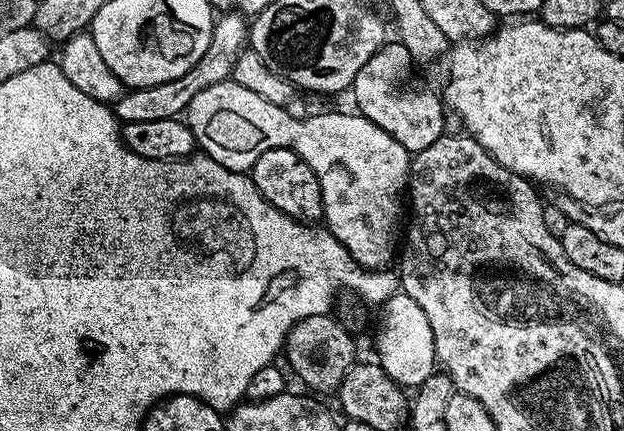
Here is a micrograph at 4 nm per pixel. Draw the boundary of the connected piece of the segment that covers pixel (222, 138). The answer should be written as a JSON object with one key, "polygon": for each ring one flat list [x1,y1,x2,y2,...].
{"polygon":[[225,81,218,85,210,85,206,89,202,89,202,93,196,94,194,101,190,101,186,112,186,122,188,127,194,133,197,148,203,154,208,155,214,161,218,161,218,165,226,165,226,169,231,171,251,172,254,161,258,161,258,157,262,157,262,153,266,153,270,149,290,149,294,153,298,153,298,157,302,157,302,161,306,161,306,165,310,165,310,169,314,169,314,173,320,182,322,189,322,201,324,202,323,222,326,224,326,230,338,240,348,254,352,256,352,262,360,269,384,269,389,265,388,262,393,259,398,251,398,244,402,239,402,223,400,227,400,214,406,211,406,188,410,183,410,152,402,145,398,145,398,141,394,141,394,137,390,137,390,133,386,133,386,129,382,129,378,125,374,125,374,121,370,121,365,115,353,113,347,115,344,111,324,111,321,115,308,115,305,119,299,119,296,115,291,115,288,107,279,107,270,101,265,101,262,97,258,97,258,93,250,93,250,89,242,89,242,85]]}

